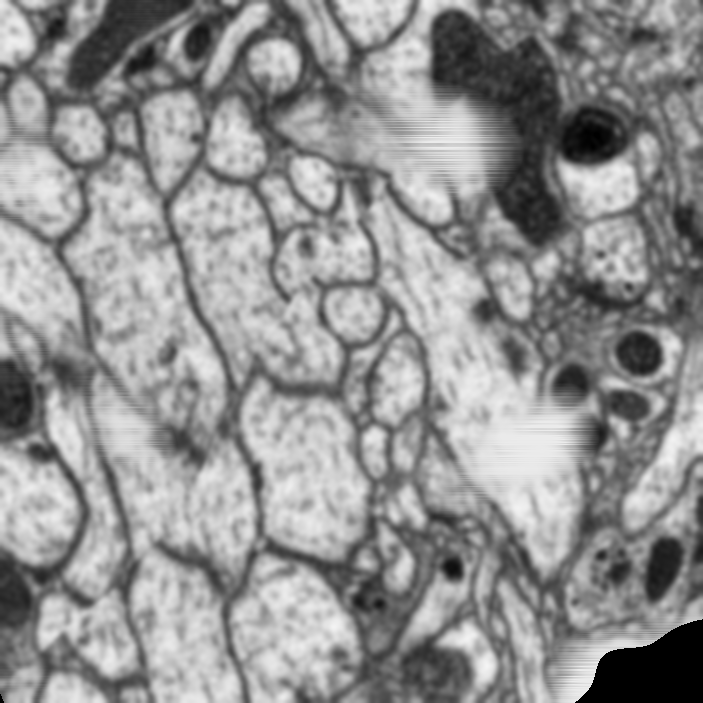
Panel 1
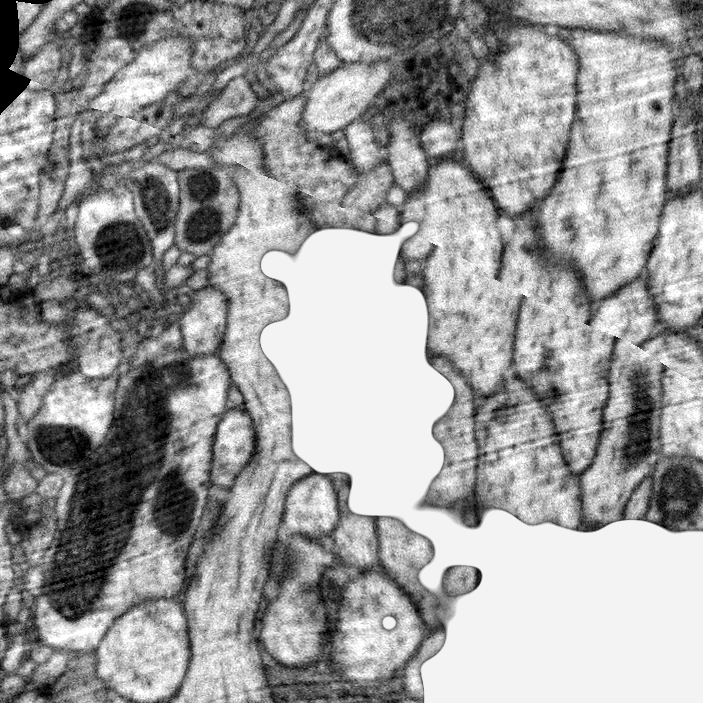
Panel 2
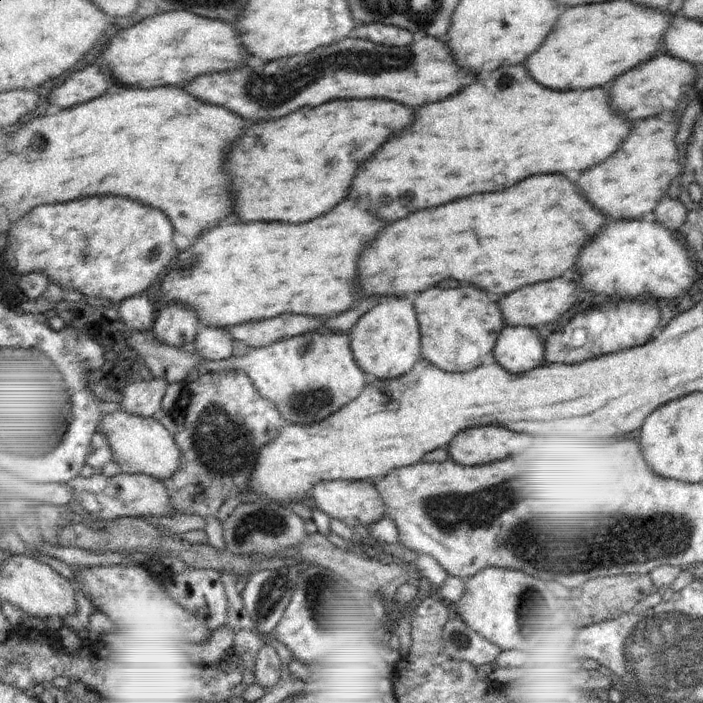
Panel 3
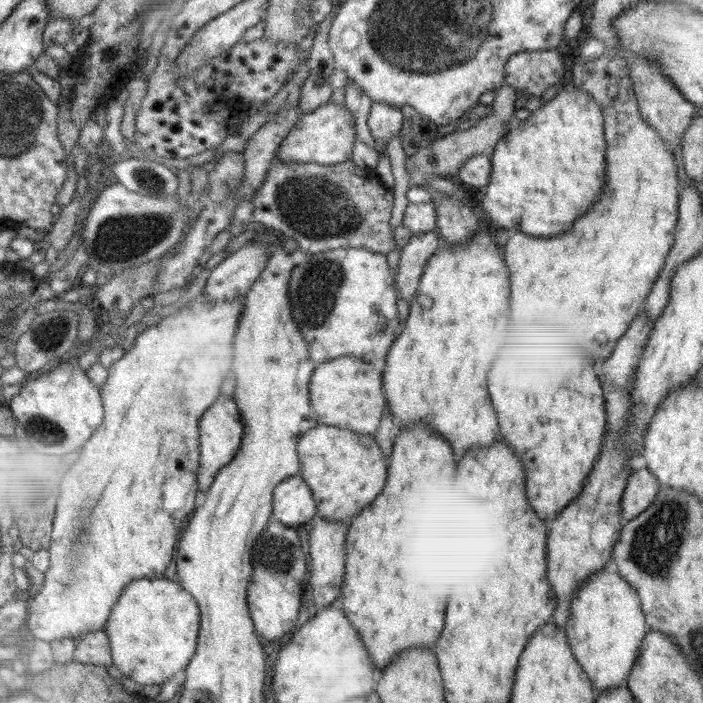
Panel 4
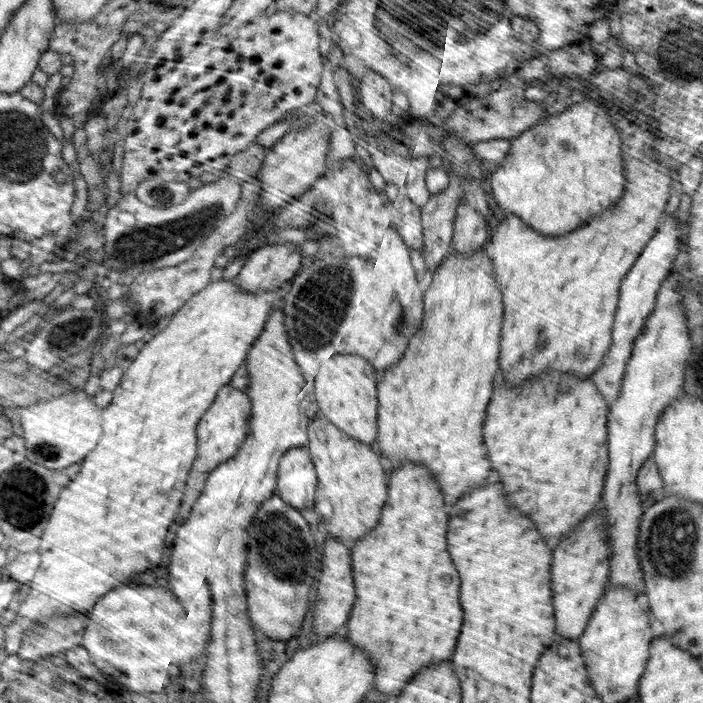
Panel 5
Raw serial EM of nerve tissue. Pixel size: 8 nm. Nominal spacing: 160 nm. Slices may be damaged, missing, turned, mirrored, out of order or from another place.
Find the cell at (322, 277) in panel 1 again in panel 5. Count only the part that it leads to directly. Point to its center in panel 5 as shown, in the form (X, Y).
(349, 476)

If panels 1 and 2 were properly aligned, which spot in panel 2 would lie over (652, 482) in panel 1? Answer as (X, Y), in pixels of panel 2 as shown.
(132, 98)

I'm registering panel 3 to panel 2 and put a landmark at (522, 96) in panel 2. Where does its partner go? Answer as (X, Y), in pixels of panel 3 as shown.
(63, 258)

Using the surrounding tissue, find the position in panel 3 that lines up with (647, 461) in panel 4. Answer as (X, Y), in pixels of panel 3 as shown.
(348, 36)

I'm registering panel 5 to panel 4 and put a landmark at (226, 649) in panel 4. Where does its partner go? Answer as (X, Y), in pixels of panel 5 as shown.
(230, 657)

